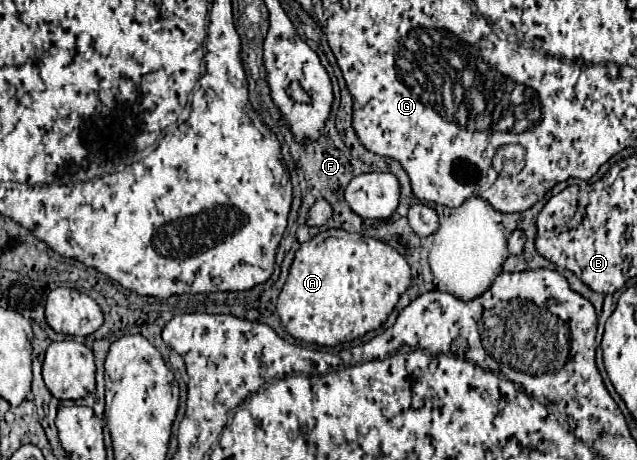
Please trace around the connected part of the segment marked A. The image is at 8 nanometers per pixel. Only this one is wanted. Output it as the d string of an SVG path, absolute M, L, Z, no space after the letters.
M325 230L315 238L301 244L297 250L289 278L277 300L277 316L283 328L299 342L311 342L319 346L337 346L365 336L377 330L393 312L399 296L411 284L411 270L407 260L389 244L363 234L351 234L345 230Z

